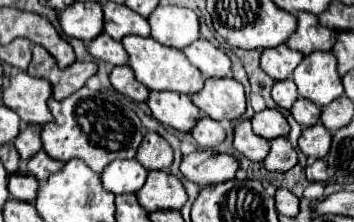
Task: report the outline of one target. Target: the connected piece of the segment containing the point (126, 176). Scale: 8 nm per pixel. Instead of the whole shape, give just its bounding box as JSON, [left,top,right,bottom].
[101,160,147,194]

